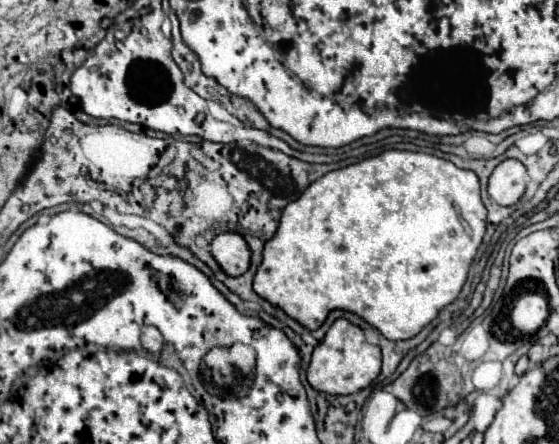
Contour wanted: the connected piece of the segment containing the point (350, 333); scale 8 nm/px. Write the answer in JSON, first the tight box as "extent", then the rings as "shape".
{"extent":[308,320,382,394],"shape":[[[336,320],[320,344],[312,352],[312,362],[308,368],[308,382],[312,388],[326,394],[354,394],[366,388],[378,374],[382,366],[380,348],[364,338],[364,332],[350,324],[348,320]]]}

